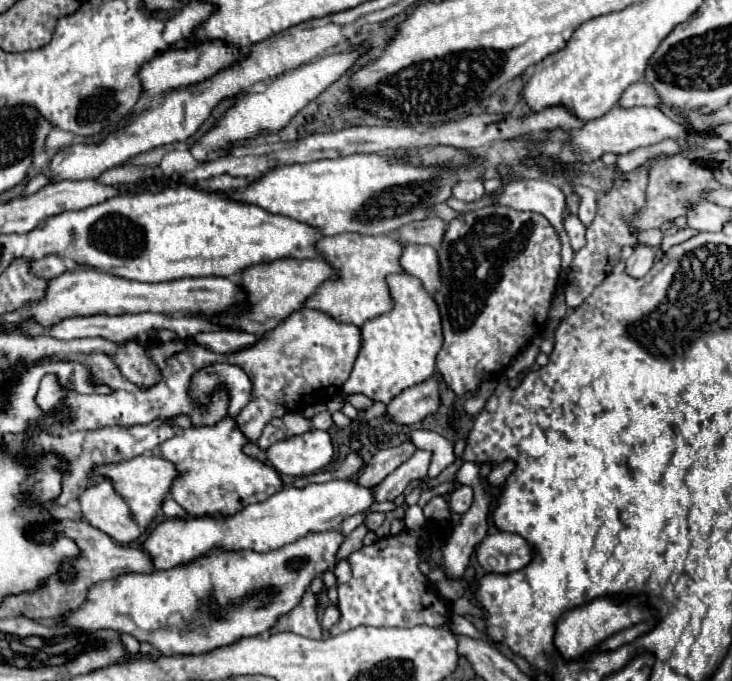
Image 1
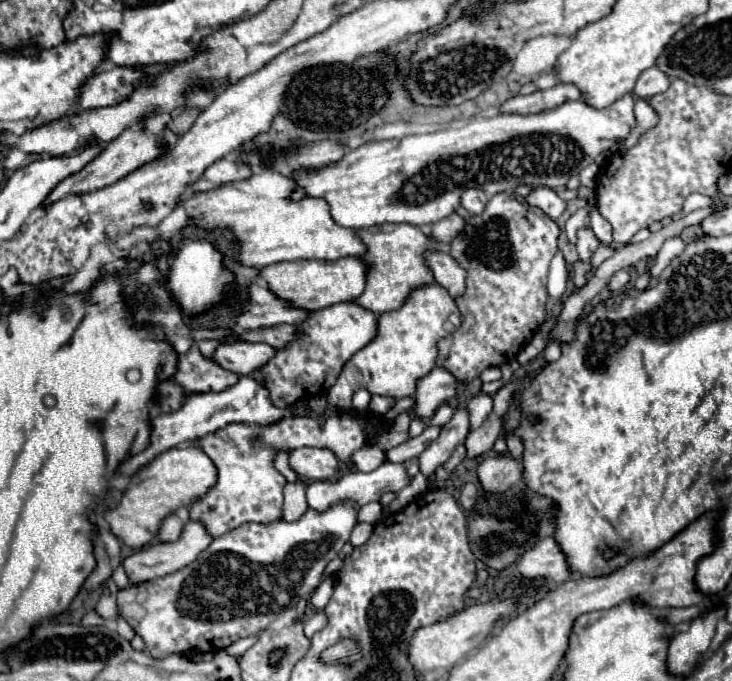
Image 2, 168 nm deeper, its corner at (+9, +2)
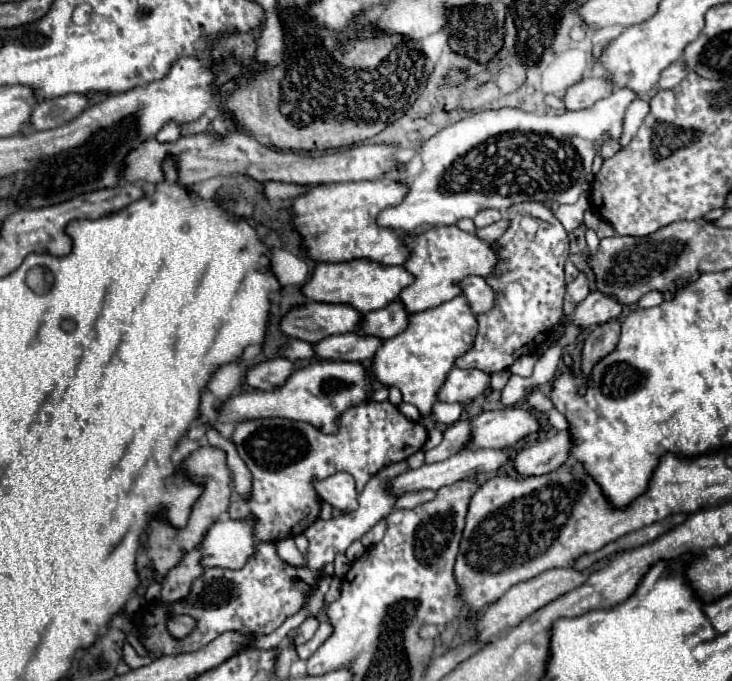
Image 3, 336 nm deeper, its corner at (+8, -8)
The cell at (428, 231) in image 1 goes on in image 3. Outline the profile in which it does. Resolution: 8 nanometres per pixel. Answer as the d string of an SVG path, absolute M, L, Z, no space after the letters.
M504 216L500 222L496 222L496 224L492 224L492 226L486 226L486 228L482 228L482 230L478 230L478 236L480 236L482 240L494 242L494 240L498 240L498 238L506 232L508 226L510 226L510 218Z

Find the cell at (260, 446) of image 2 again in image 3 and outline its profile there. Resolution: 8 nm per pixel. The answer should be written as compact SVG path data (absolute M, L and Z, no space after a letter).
M390 400L362 404L346 410L346 414L342 414L342 430L338 434L324 434L320 428L308 422L296 422L284 418L242 420L238 422L232 440L238 448L240 458L252 472L252 498L240 500L238 496L234 496L234 500L230 502L230 518L246 518L246 514L258 514L258 540L262 542L276 542L302 534L310 524L318 520L320 514L320 496L314 488L316 480L324 480L336 472L348 472L356 478L358 492L362 492L366 482L372 476L376 476L382 468L394 462L402 462L414 452L422 450L426 438L428 430L420 422L408 420Z

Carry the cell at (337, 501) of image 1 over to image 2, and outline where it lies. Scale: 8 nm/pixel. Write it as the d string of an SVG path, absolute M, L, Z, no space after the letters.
M383 462L377 470L367 472L367 474L365 472L345 472L343 476L339 476L335 480L315 480L315 482L311 482L307 486L307 504L315 512L325 512L333 504L339 504L339 502L355 502L355 506L361 508L361 506L365 506L373 500L379 500L379 496L383 492L401 490L407 484L409 484L409 478L407 478L407 472L405 472L403 464Z

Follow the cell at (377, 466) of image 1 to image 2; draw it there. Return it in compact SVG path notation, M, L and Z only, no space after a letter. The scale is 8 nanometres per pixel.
M427 426L419 436L411 438L411 440L395 446L395 448L385 450L385 460L387 460L387 462L395 462L395 464L405 464L405 462L409 462L411 458L419 456L419 454L427 448L427 444L429 444L431 440L437 438L437 432L439 432L439 426Z

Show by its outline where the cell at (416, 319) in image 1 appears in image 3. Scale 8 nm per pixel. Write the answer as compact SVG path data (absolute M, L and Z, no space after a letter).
M456 296L436 308L416 312L410 316L410 324L402 334L380 346L372 362L372 374L384 386L396 386L402 392L404 402L414 404L420 410L420 416L428 418L434 402L438 400L436 394L448 372L454 368L454 362L472 350L476 332L478 320L464 296Z

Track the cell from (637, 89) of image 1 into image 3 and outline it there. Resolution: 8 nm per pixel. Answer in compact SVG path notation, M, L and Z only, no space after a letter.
M680 60L680 62L674 62L674 64L670 64L664 72L662 72L662 76L660 76L660 82L658 82L658 88L674 88L676 84L680 84L682 80L684 80L684 76L688 74L688 70L686 70L686 64Z

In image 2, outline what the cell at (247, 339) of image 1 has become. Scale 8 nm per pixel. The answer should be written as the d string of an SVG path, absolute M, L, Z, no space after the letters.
M229 342L221 344L213 356L213 360L223 366L225 370L231 370L239 376L253 374L261 364L271 360L275 354L275 348L269 344L251 344L251 342Z

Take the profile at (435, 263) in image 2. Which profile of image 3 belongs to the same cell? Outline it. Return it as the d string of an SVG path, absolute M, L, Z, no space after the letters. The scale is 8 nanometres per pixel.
M480 276L464 278L462 290L464 290L464 296L470 302L470 308L476 314L484 314L484 312L492 310L496 300L498 300L498 292L486 282L486 278L480 278Z

